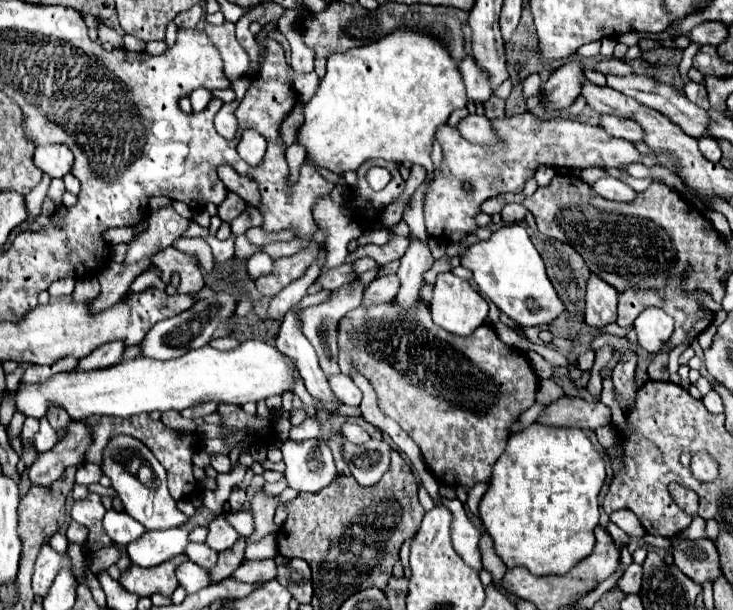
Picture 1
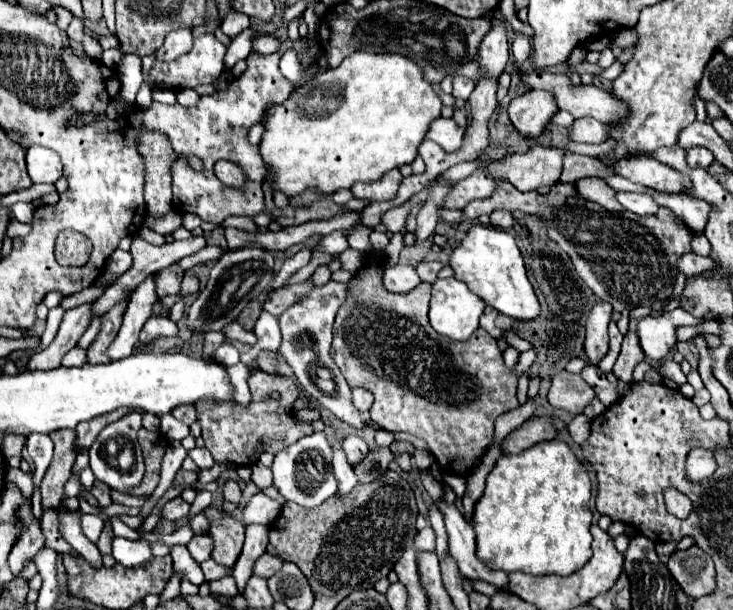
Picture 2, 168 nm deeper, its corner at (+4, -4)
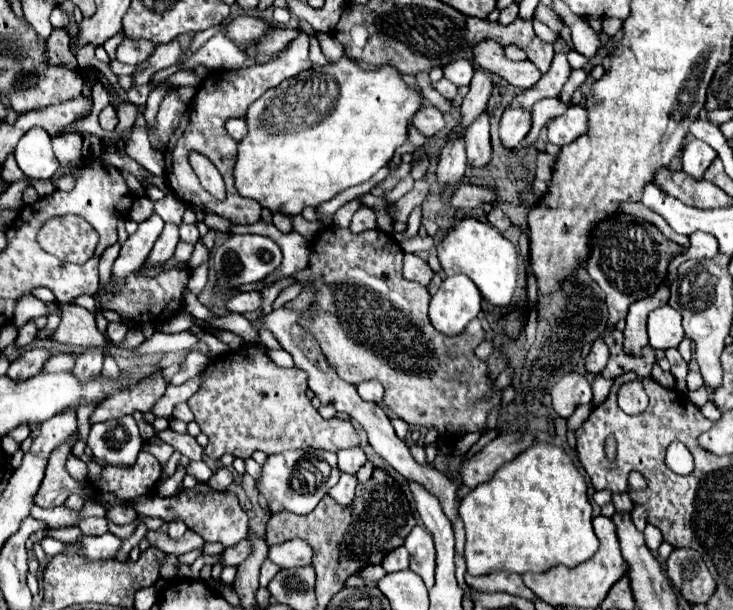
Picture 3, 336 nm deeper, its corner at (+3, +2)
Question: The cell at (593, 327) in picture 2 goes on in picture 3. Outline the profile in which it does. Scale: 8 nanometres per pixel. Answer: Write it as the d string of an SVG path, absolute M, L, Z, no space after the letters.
M598 336L598 338L592 342L590 354L586 356L586 370L588 370L590 374L600 374L602 368L606 366L606 362L608 362L608 356L610 356L608 346L606 346L604 338Z

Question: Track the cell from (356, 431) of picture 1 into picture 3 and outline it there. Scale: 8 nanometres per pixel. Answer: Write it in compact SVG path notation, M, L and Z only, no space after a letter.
M360 446L338 450L338 468L344 472L356 474L364 466L364 462L366 462L366 454Z

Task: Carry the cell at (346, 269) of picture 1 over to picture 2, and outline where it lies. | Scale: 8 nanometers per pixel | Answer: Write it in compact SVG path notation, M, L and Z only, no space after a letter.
M305 280L301 284L293 284L293 286L287 286L287 288L279 288L279 290L273 290L263 302L261 302L261 310L263 312L269 312L273 316L279 316L283 314L283 310L287 310L291 304L295 304L299 300L299 296L307 294L309 290L313 290L313 284L311 280Z

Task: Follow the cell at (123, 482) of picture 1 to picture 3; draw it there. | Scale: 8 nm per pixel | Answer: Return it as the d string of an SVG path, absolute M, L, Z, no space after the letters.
M132 416L94 424L88 438L94 458L112 466L134 466L142 444L144 440Z

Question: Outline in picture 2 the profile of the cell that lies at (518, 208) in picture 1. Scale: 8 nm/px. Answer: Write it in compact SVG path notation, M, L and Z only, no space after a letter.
M495 210L495 212L491 214L491 226L501 228L501 230L511 230L511 228L513 228L513 216L511 216L511 212Z

